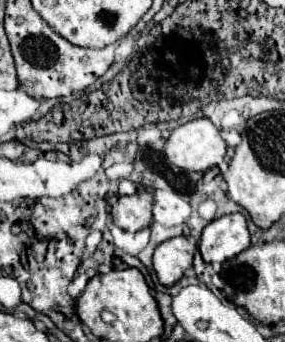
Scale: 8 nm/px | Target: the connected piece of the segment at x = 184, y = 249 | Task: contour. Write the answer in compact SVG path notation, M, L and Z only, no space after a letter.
M173 237L163 241L153 255L153 267L157 269L157 277L161 285L177 283L183 273L191 267L197 245L193 245L187 237Z

